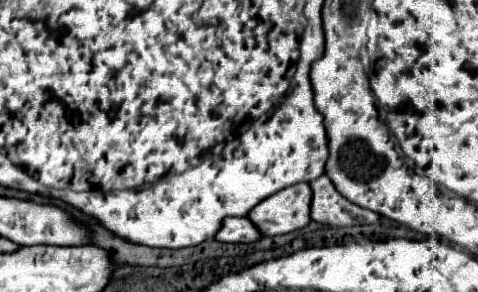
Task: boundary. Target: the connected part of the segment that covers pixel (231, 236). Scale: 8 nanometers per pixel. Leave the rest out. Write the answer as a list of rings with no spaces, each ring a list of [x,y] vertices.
[[[246,216],[224,220],[220,232],[216,234],[216,240],[220,242],[256,242],[260,238],[262,238],[260,230]]]

